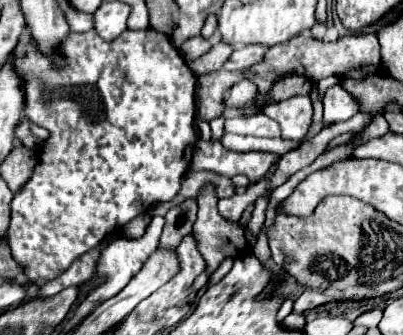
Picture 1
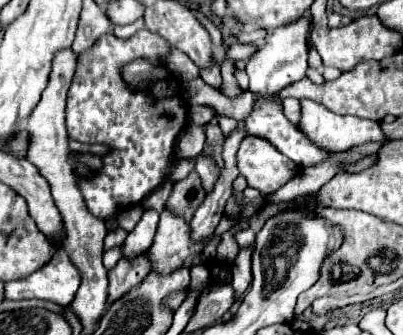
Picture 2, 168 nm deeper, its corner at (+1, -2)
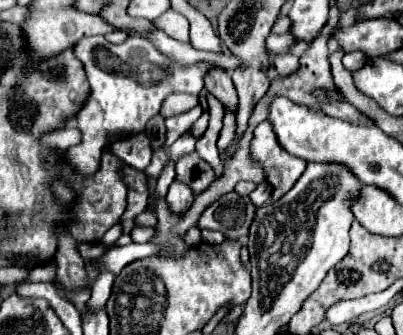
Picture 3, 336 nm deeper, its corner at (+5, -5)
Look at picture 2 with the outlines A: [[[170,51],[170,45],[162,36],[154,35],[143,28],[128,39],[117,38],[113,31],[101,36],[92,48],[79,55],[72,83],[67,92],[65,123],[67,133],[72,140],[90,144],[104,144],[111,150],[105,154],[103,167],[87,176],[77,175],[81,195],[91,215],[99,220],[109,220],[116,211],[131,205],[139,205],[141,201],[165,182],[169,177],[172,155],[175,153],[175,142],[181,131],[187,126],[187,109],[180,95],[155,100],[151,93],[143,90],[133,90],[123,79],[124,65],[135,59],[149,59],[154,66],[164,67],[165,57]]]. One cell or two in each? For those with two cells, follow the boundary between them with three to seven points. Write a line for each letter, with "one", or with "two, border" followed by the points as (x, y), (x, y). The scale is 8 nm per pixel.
A: one

